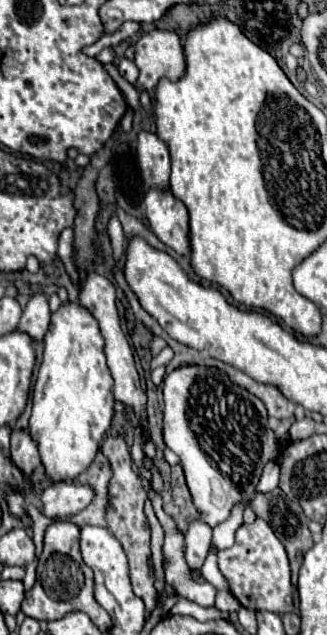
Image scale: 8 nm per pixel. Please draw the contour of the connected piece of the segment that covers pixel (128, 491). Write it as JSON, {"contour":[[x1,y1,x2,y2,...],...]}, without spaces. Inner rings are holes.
{"contour":[[106,437,102,445,104,455,112,463,114,477,110,481,110,505,106,511,106,519,110,525,110,531,116,535,116,539,122,543,124,553,130,563,130,581,134,587,134,593,144,601,146,605,146,615,150,615,156,607,156,587,154,587,154,563,152,563,152,553,150,553,150,525,144,515,144,501,146,501,146,491,148,491,148,481,140,477,136,465,130,459,130,453,126,449,126,443,122,437]]}

